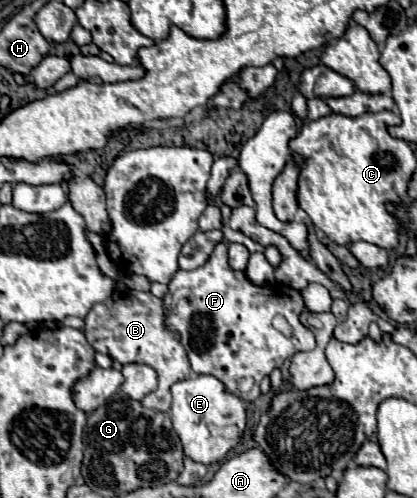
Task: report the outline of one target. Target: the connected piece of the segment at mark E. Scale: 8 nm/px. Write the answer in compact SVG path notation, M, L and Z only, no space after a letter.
M196 375L184 381L178 381L172 385L172 407L170 407L170 419L174 425L174 431L178 433L184 455L190 457L196 463L214 465L222 461L228 453L230 441L222 435L224 429L236 427L236 445L240 443L240 437L246 429L246 407L240 397L234 393L226 393L224 385L212 377L212 375Z

